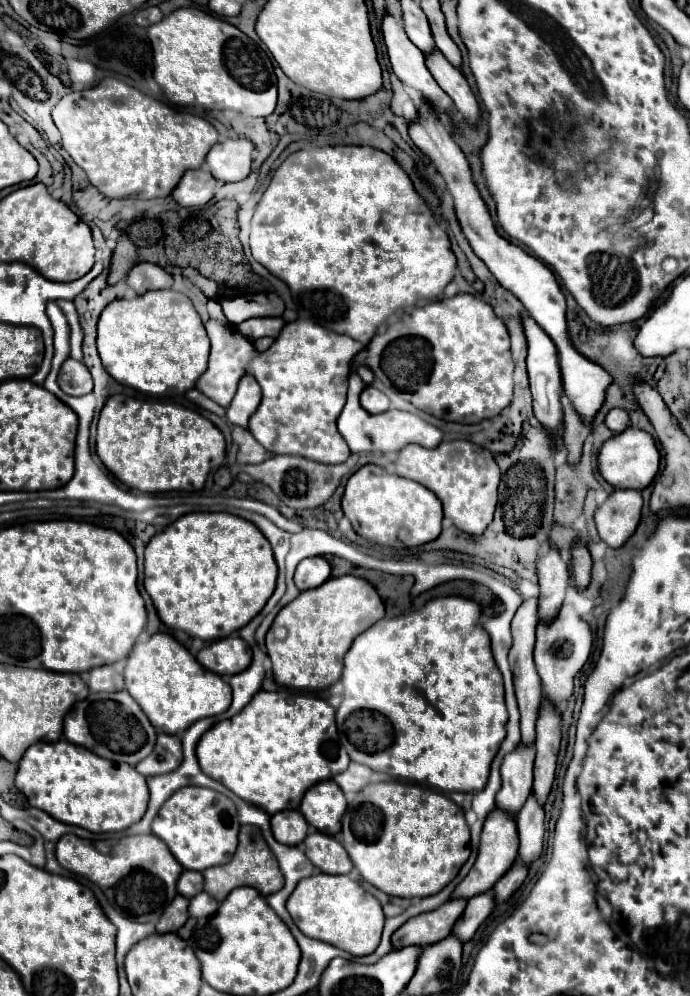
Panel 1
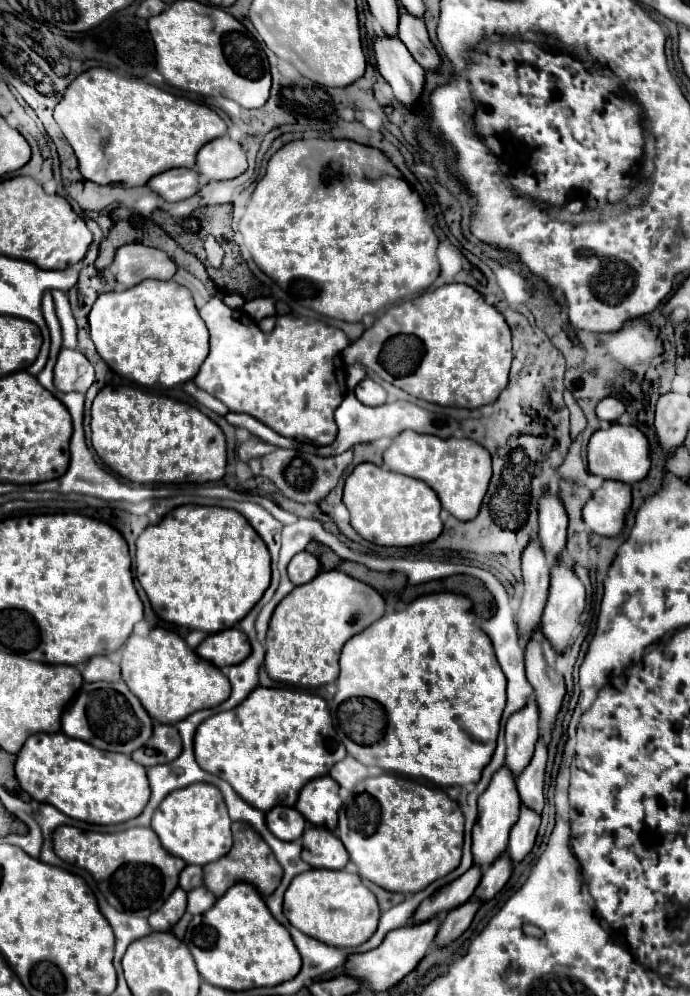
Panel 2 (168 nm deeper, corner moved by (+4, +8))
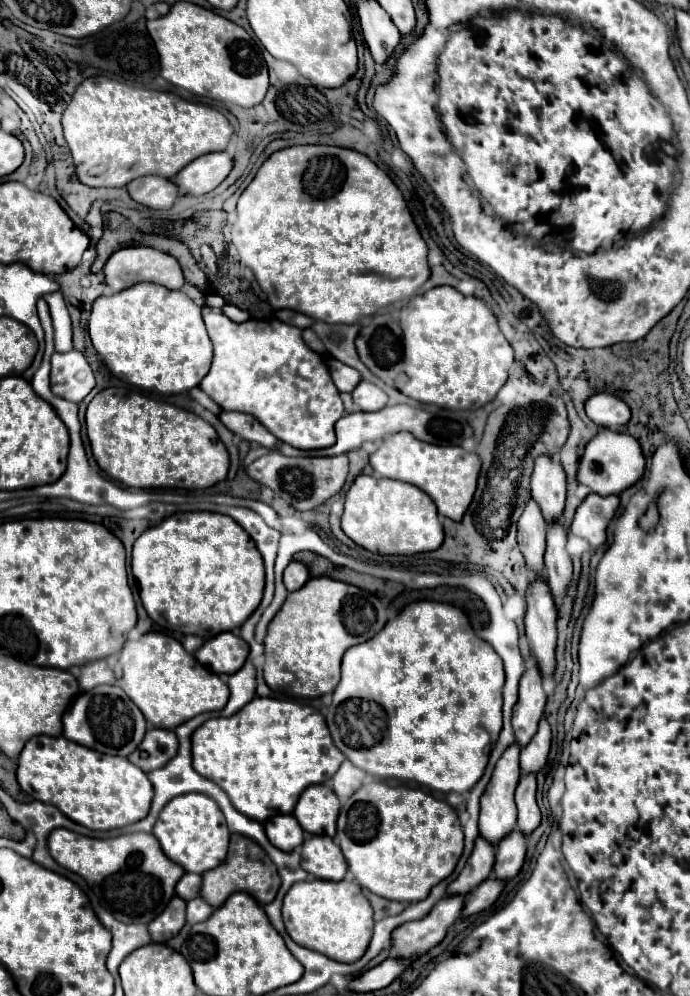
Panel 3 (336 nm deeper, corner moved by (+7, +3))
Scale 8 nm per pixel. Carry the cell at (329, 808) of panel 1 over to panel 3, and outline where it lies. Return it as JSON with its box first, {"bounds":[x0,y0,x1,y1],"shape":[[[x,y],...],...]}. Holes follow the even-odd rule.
{"bounds":[293,785,339,837],"shape":[[[311,785],[301,793],[293,815],[307,833],[335,837],[339,799],[329,785]]]}

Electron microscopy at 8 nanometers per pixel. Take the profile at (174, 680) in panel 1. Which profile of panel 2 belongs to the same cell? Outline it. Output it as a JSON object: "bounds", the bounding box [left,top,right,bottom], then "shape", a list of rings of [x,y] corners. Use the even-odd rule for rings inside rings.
{"bounds":[120,628,230,724],"shape":[[[154,628],[146,636],[132,634],[122,646],[120,668],[122,680],[148,708],[148,714],[164,724],[176,724],[192,712],[214,708],[230,696],[228,678],[214,664],[200,660],[178,634],[164,628]]]}

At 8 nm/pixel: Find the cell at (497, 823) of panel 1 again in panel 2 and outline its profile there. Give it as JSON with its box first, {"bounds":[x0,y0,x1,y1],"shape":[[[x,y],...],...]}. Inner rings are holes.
{"bounds":[472,768,520,866],"shape":[[[502,768],[492,778],[492,784],[484,790],[484,796],[478,800],[478,820],[472,830],[472,858],[474,866],[490,866],[492,860],[502,856],[508,846],[508,832],[518,822],[520,816],[520,796],[516,792],[516,780],[508,772],[508,768]]]}

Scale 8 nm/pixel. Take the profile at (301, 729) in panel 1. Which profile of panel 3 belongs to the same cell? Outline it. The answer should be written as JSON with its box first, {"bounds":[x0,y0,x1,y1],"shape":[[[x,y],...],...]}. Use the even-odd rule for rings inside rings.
{"bounds":[191,697,345,823],"shape":[[[255,697],[231,717],[209,719],[193,733],[191,743],[193,743],[193,769],[199,775],[221,785],[221,789],[229,793],[229,799],[233,801],[233,805],[237,805],[237,809],[241,809],[241,813],[261,823],[277,813],[291,813],[297,805],[299,795],[309,785],[329,781],[345,759],[343,753],[333,745],[323,715],[315,707],[291,699]]]}

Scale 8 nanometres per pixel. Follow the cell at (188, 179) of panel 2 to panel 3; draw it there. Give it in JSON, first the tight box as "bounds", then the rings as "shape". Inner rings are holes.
{"bounds":[125,175,177,209],"shape":[[[147,175],[147,177],[137,177],[125,185],[129,191],[131,199],[137,201],[139,205],[151,207],[151,209],[171,209],[171,205],[177,199],[177,185],[165,177],[157,175]]]}

